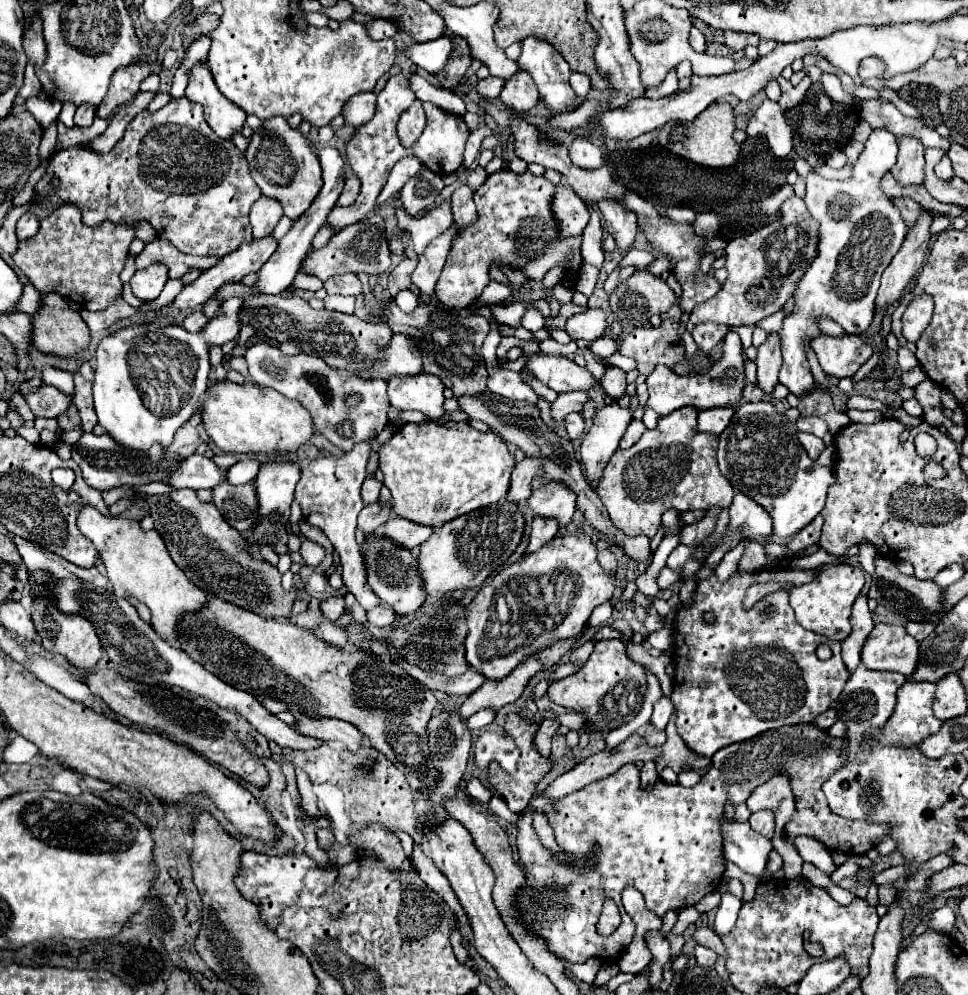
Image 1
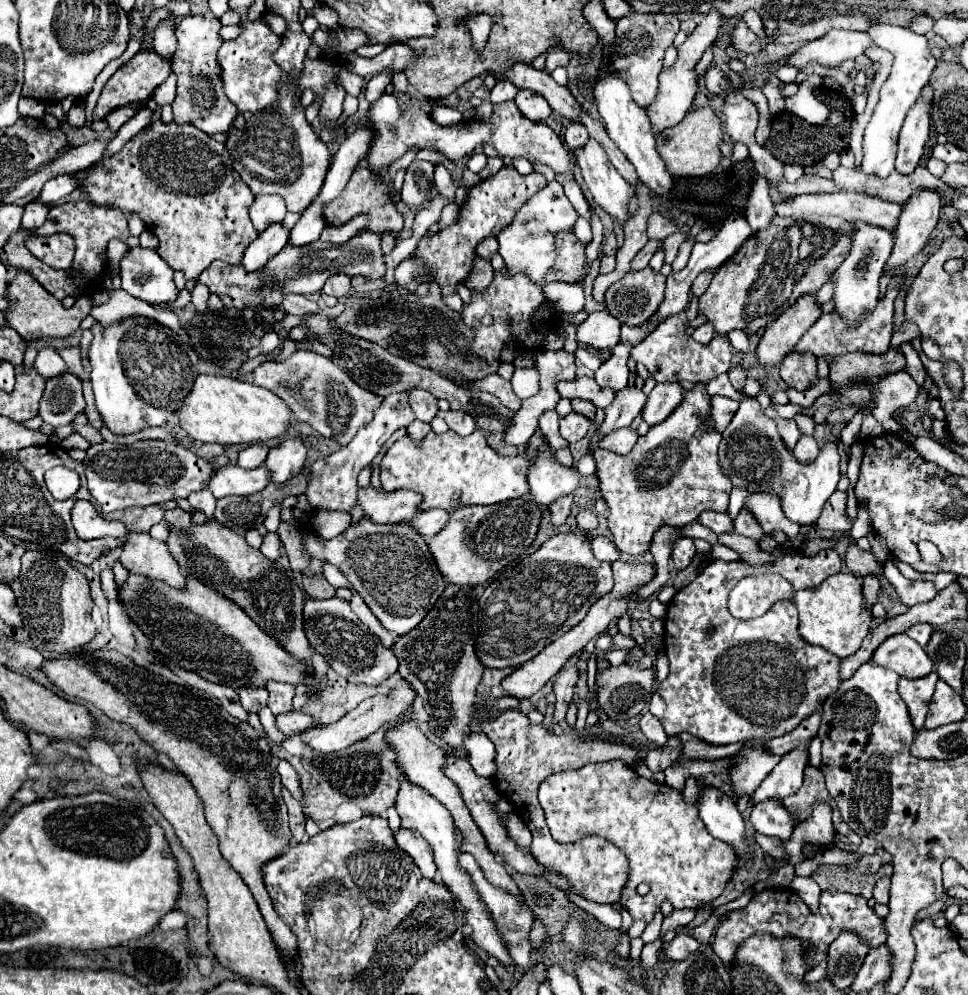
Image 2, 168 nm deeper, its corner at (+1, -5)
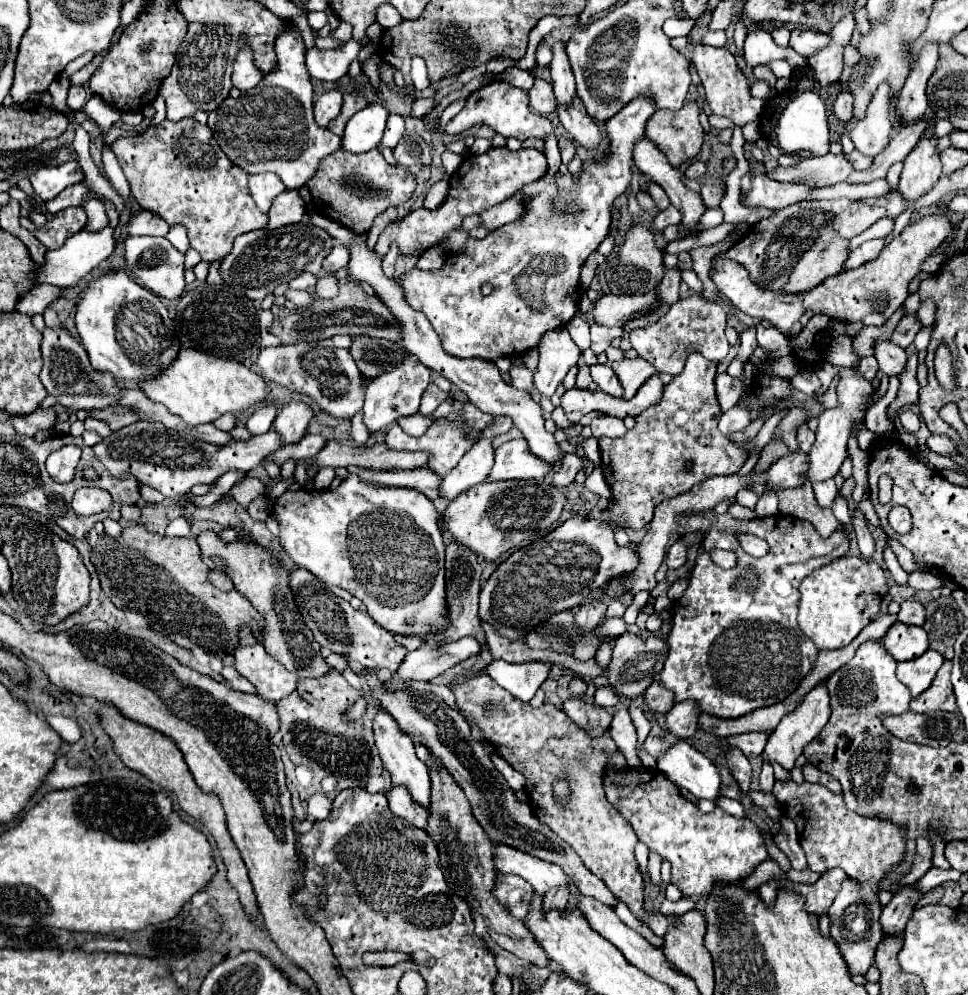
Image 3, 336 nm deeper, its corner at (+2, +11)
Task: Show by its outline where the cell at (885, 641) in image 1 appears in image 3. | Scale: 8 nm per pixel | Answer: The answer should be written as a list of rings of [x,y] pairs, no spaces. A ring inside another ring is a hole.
[[[894,622],[882,642],[898,662],[914,660],[928,650],[926,630],[922,626],[908,626],[902,622]]]

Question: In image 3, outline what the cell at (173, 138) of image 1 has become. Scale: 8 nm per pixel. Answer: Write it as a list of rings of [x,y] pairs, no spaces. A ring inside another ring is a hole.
[[[182,118],[178,122],[164,120],[160,126],[148,126],[142,134],[134,138],[118,138],[112,144],[114,154],[124,170],[136,202],[154,214],[160,214],[170,226],[184,224],[188,228],[190,246],[200,252],[204,262],[214,262],[224,258],[232,250],[236,236],[266,228],[268,216],[258,210],[248,190],[248,174],[236,164],[230,164],[228,156],[218,148],[214,134],[208,126],[198,124],[194,118]]]

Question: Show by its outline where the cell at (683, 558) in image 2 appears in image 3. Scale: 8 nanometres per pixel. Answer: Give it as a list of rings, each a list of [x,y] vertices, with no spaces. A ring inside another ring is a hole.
[[[676,540],[670,546],[668,556],[666,556],[666,564],[668,564],[668,568],[680,568],[686,564],[686,546],[680,540]]]

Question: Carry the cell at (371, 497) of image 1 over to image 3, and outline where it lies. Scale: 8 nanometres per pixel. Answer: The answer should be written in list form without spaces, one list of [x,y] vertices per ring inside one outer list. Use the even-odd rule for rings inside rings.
[[[356,412],[354,418],[352,418],[352,438],[354,438],[360,446],[364,446],[366,440],[368,440],[368,436],[370,436],[368,428],[362,424],[362,416],[364,416],[362,412]]]

